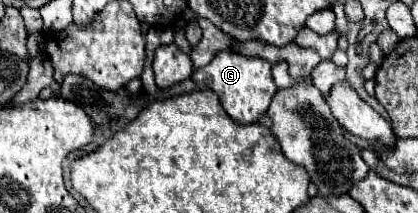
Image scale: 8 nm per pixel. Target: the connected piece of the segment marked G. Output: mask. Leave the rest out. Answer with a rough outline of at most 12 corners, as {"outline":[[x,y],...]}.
{"outline":[[219,51],[193,81],[231,119],[259,121],[277,93],[271,63]]}

